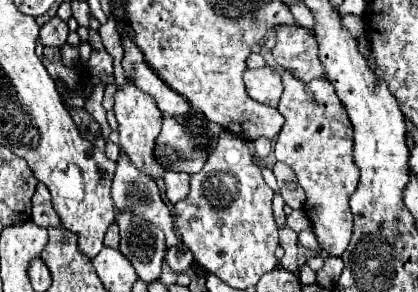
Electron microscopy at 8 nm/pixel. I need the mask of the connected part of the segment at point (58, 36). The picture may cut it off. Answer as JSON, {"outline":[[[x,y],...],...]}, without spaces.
{"outline":[[[58,16],[48,20],[40,28],[40,42],[44,46],[58,46],[60,48],[66,44],[66,36],[68,36],[68,24],[64,20],[60,20]]]}

